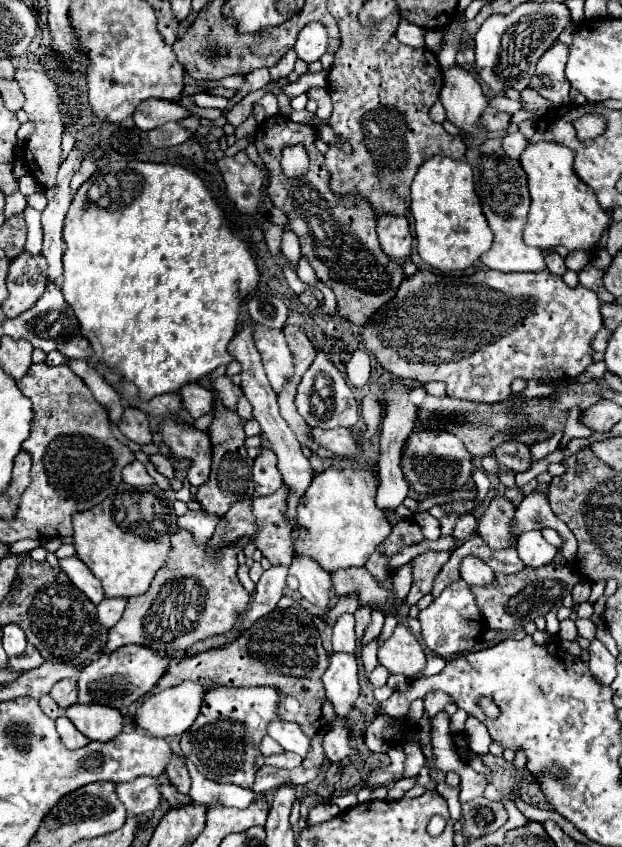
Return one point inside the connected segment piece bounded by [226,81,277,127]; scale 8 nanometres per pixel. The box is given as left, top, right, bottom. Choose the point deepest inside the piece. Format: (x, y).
(240, 112)

